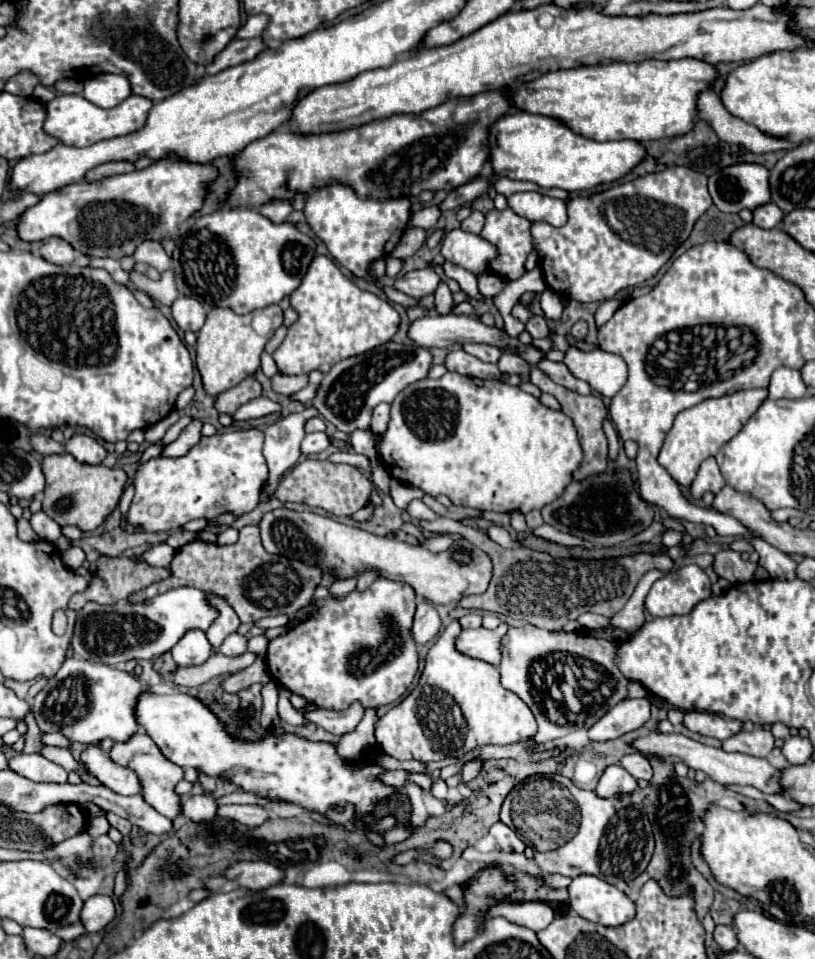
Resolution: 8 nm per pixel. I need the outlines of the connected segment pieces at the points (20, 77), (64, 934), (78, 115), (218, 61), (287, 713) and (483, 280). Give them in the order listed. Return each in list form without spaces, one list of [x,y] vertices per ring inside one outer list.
[[[22,70],[22,72],[18,72],[14,78],[10,78],[6,82],[4,90],[10,92],[10,94],[18,94],[18,96],[32,96],[32,90],[34,90],[34,86],[38,82],[40,80],[38,80],[36,74],[30,74],[28,70]]]
[[[76,922],[76,924],[70,924],[70,926],[58,928],[54,934],[56,934],[58,938],[62,938],[62,940],[74,940],[74,938],[78,938],[78,936],[84,934],[84,926],[82,926],[80,922]]]
[[[60,94],[52,102],[46,104],[48,116],[46,116],[44,126],[46,126],[46,132],[50,136],[56,136],[60,142],[64,142],[68,146],[82,148],[82,146],[90,146],[90,144],[106,140],[106,138],[126,136],[126,134],[142,130],[142,126],[146,126],[150,108],[152,108],[152,100],[136,96],[136,94],[132,94],[122,104],[108,108],[108,110],[94,106],[92,102],[88,102],[80,94]]]
[[[258,36],[258,38],[252,38],[252,40],[232,40],[226,50],[222,50],[212,64],[206,66],[206,72],[208,74],[216,74],[224,68],[230,68],[230,66],[236,66],[236,64],[242,64],[242,62],[250,62],[254,60],[262,50],[266,48],[264,40]]]
[[[280,688],[278,714],[280,714],[280,718],[286,718],[290,724],[302,724],[302,722],[304,722],[304,716],[302,716],[302,714],[298,714],[298,712],[292,708],[292,704],[290,704],[288,696],[290,696],[290,692],[288,692],[286,688]]]
[[[488,271],[482,273],[477,277],[478,288],[485,297],[493,298],[499,294],[505,286],[505,279],[498,277],[498,275]]]

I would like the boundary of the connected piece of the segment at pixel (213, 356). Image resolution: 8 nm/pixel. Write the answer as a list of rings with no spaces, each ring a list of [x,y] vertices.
[[[278,304],[254,310],[238,316],[226,308],[210,310],[204,326],[198,332],[196,342],[196,368],[202,376],[202,384],[208,396],[216,396],[228,388],[234,388],[244,378],[252,376],[260,368],[260,354],[266,342],[274,336],[276,328],[284,322],[284,312]]]

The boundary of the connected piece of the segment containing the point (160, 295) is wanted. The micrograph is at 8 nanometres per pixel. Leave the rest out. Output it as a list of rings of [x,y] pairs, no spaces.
[[[166,270],[162,272],[160,280],[150,280],[148,276],[144,274],[138,274],[138,272],[132,272],[132,282],[138,290],[146,292],[152,300],[164,304],[164,306],[170,306],[178,292],[176,292],[176,284],[174,284],[174,272],[172,270]]]

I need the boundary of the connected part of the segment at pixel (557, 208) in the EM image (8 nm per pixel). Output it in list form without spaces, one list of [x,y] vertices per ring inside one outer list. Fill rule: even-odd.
[[[516,192],[508,198],[508,206],[530,222],[548,222],[552,226],[566,224],[566,202],[548,198],[538,192]]]

